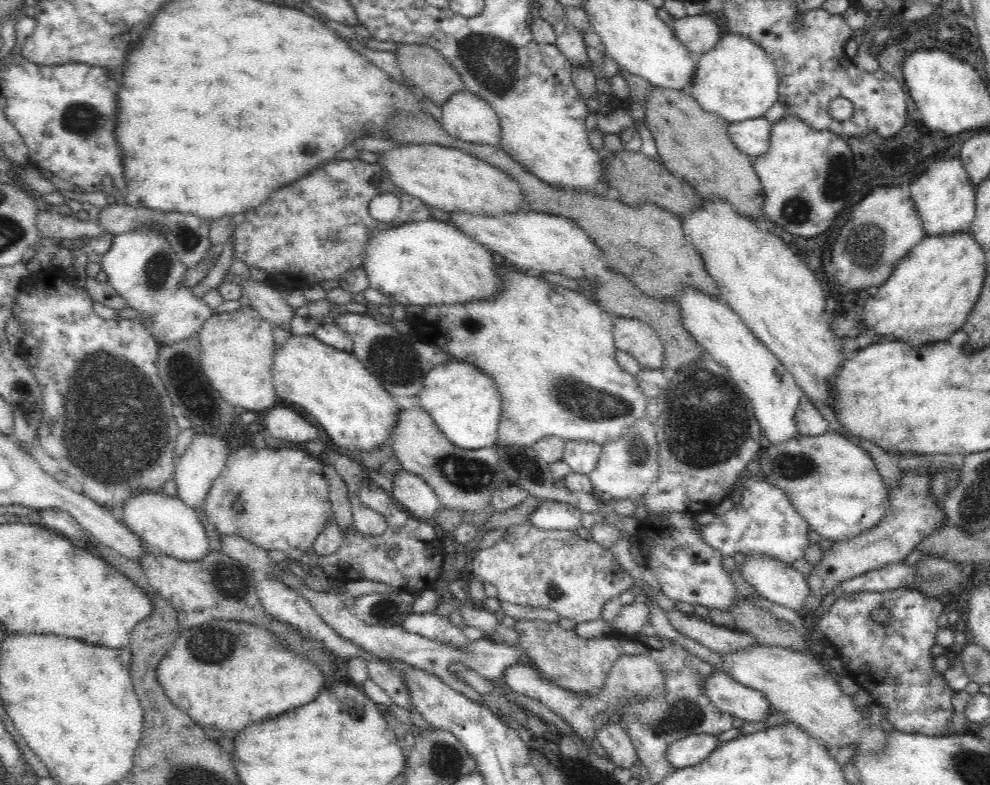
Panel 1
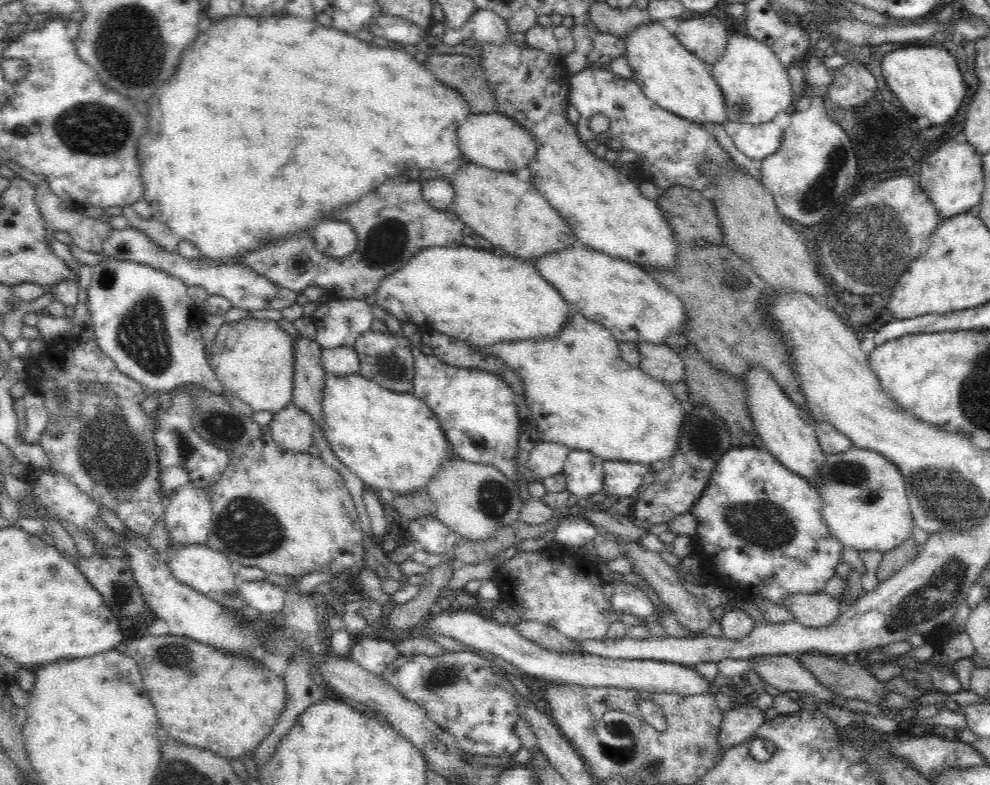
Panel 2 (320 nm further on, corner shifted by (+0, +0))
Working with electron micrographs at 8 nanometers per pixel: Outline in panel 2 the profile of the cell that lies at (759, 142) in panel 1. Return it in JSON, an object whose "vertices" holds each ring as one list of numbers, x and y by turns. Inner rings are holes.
{"vertices":[[791,111,780,112,774,120,766,124,748,124,728,121,723,124,736,148,748,158,764,160,778,152,788,124]]}

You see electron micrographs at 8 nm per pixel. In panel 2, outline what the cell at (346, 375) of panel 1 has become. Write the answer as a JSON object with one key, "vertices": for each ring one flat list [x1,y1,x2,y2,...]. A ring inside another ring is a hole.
{"vertices":[[362,375,325,376,322,389,323,432,338,460,360,478,369,489,379,490,381,500,392,504,394,495,407,495,425,490,435,472,452,457,446,435,430,407,413,393,382,388]]}

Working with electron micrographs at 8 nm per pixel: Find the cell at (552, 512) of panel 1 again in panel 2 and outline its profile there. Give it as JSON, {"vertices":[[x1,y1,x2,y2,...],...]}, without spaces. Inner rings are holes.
{"vertices":[[573,516,565,518,550,526,555,531,555,540,571,550,592,543,598,535,596,527,586,517]]}

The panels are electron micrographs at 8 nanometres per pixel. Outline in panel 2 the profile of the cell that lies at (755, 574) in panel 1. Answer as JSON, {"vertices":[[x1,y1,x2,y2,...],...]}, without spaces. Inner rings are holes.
{"vertices":[[798,594,784,600,784,606,794,615,795,622,806,628,826,628,841,614,843,604,822,594]]}

